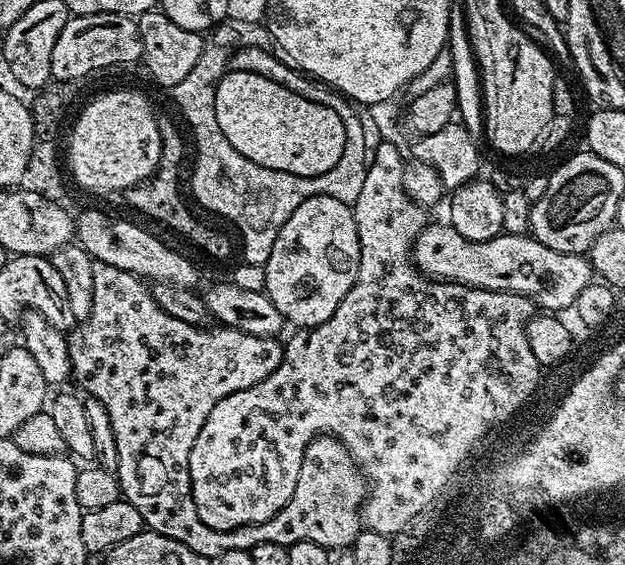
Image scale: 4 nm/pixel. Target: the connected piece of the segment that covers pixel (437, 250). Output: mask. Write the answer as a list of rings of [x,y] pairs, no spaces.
[[[430,222],[420,233],[412,249],[413,262],[423,275],[446,283],[462,283],[482,291],[513,291],[526,295],[545,313],[565,313],[576,304],[579,293],[594,278],[585,255],[559,253],[534,239],[532,234],[502,233],[487,241],[467,241],[448,222]]]

